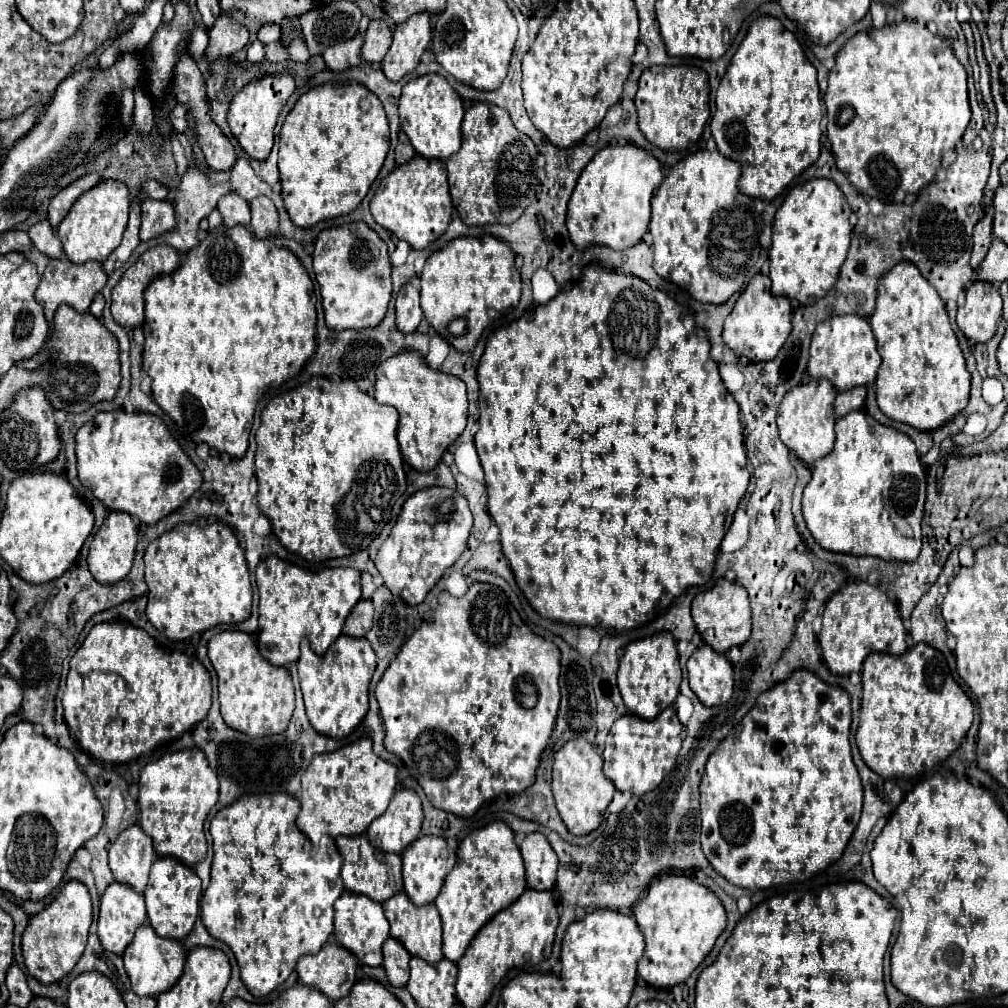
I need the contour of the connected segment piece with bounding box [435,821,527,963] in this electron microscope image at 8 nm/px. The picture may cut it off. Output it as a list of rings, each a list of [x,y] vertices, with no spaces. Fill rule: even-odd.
[[[493,821],[467,835],[457,849],[455,869],[447,875],[441,893],[435,899],[443,921],[443,955],[457,963],[475,933],[501,909],[515,903],[527,889],[525,867],[515,845],[513,831],[503,821]]]

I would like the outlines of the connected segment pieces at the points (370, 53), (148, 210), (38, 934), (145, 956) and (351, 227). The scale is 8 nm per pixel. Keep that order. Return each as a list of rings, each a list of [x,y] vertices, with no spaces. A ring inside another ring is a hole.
[[[373,19],[363,35],[363,59],[379,65],[391,47],[391,29],[385,21]]]
[[[141,201],[141,241],[149,241],[177,225],[175,207],[171,201]]]
[[[69,881],[41,913],[29,919],[29,925],[23,933],[21,947],[29,975],[33,975],[39,983],[45,985],[65,977],[77,965],[77,961],[85,951],[91,921],[93,921],[93,907],[89,891],[79,881]]]
[[[141,925],[137,929],[133,941],[127,945],[127,949],[123,953],[123,963],[127,969],[129,981],[131,981],[131,989],[141,997],[143,995],[157,997],[159,993],[171,989],[183,973],[185,957],[187,957],[187,951],[183,949],[183,945],[177,939],[163,939],[153,931],[153,927]]]
[[[363,221],[325,229],[313,251],[313,271],[323,297],[325,323],[333,331],[377,327],[391,299],[391,261],[385,241]]]

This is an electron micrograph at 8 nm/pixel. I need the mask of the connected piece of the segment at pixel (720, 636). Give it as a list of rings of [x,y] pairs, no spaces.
[[[719,579],[713,589],[699,593],[693,599],[693,621],[703,641],[717,653],[725,653],[735,645],[743,645],[751,635],[751,607],[745,587],[737,581]]]

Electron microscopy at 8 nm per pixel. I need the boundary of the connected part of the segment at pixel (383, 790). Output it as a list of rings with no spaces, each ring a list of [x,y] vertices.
[[[359,739],[333,753],[323,753],[313,759],[301,779],[301,813],[297,827],[313,843],[321,835],[363,835],[373,819],[389,805],[397,785],[397,767],[379,759],[371,749],[371,739]]]

